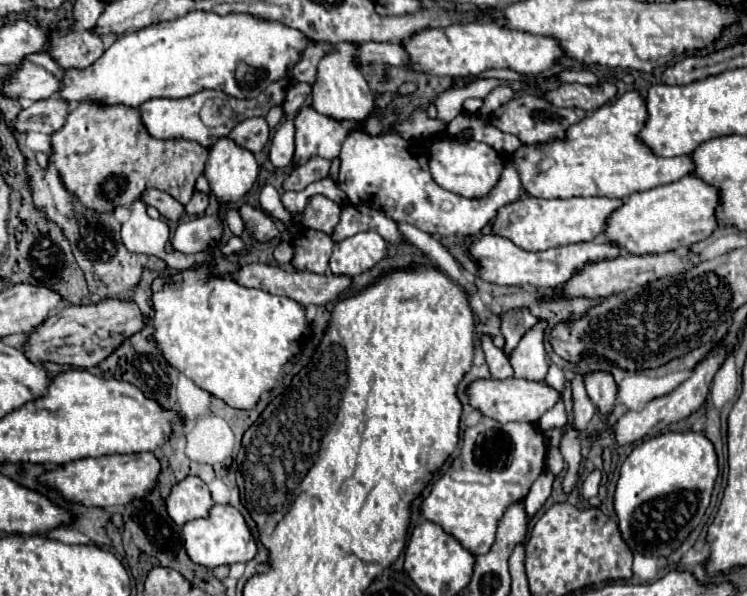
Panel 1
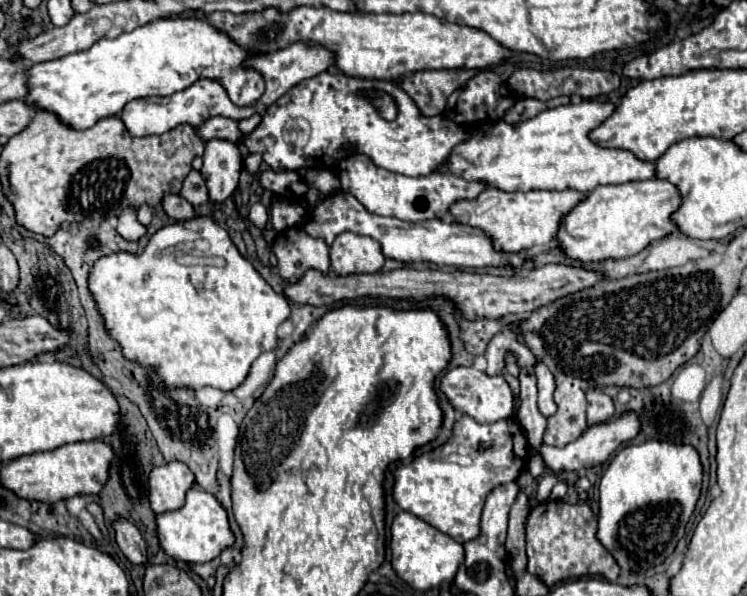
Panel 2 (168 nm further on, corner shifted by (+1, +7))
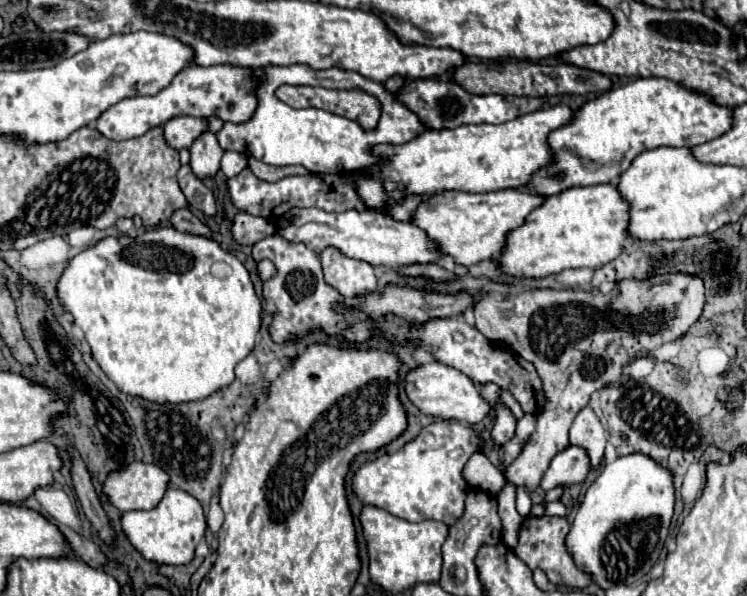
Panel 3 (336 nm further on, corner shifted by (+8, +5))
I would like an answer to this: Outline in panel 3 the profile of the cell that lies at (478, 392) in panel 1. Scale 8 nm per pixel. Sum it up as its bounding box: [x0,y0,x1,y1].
[404,361,488,423]

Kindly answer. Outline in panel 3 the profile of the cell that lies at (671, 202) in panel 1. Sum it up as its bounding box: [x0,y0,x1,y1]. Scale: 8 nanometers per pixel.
[496,185,628,277]

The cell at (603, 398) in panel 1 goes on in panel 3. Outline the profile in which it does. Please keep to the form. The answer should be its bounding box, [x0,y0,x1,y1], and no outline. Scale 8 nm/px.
[570,407,608,469]

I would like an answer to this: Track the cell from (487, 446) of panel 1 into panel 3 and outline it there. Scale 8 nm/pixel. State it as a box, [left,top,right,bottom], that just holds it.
[352,421,480,525]

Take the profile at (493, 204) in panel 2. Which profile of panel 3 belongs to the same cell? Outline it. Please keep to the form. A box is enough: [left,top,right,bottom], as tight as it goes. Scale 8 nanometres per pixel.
[410,191,544,265]

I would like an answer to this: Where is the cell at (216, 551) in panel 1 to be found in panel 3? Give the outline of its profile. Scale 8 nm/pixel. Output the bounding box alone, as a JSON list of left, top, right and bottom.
[120,489,206,565]

